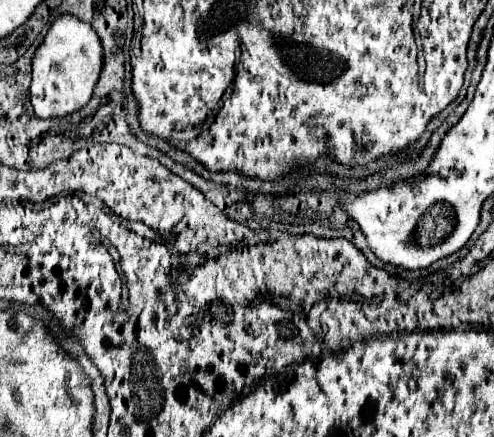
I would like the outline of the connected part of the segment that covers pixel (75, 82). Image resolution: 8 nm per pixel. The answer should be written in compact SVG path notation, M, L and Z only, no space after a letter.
M58 17L48 29L32 61L30 101L36 115L40 119L48 119L82 109L92 97L92 89L102 69L102 61L102 45L92 25L78 21L78 17Z

